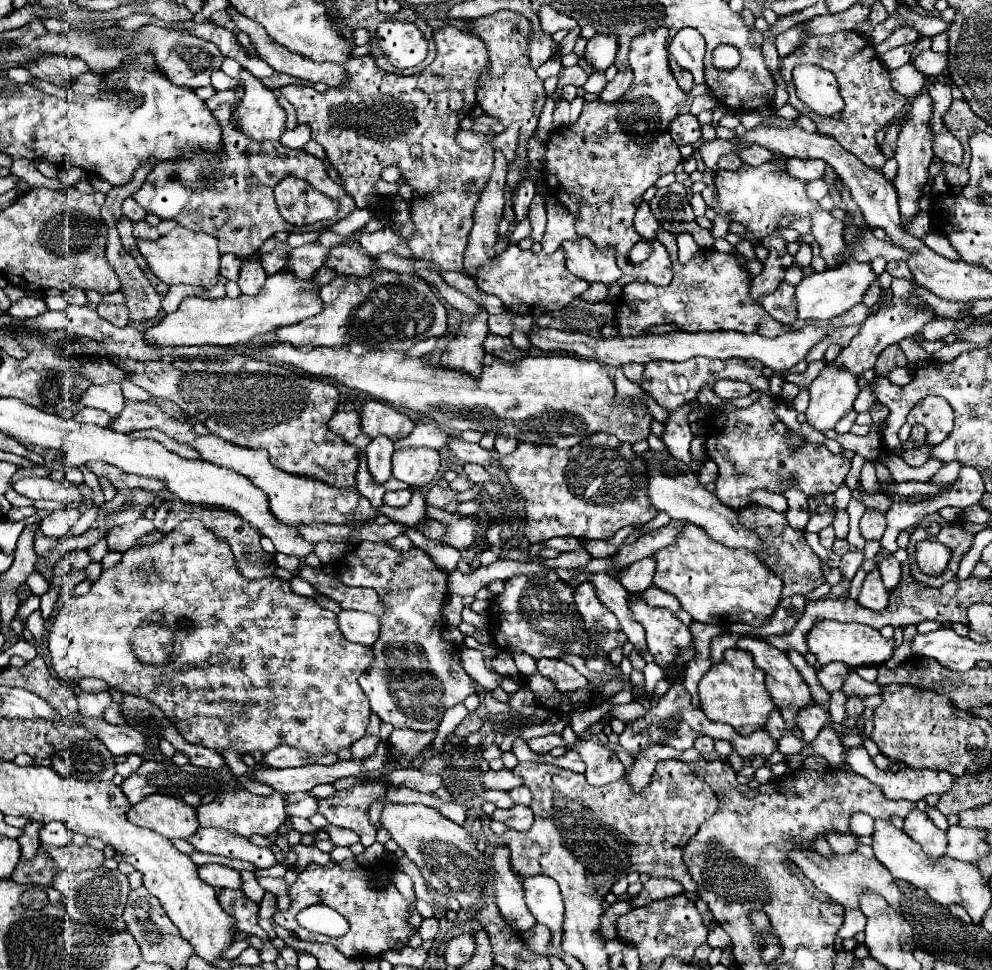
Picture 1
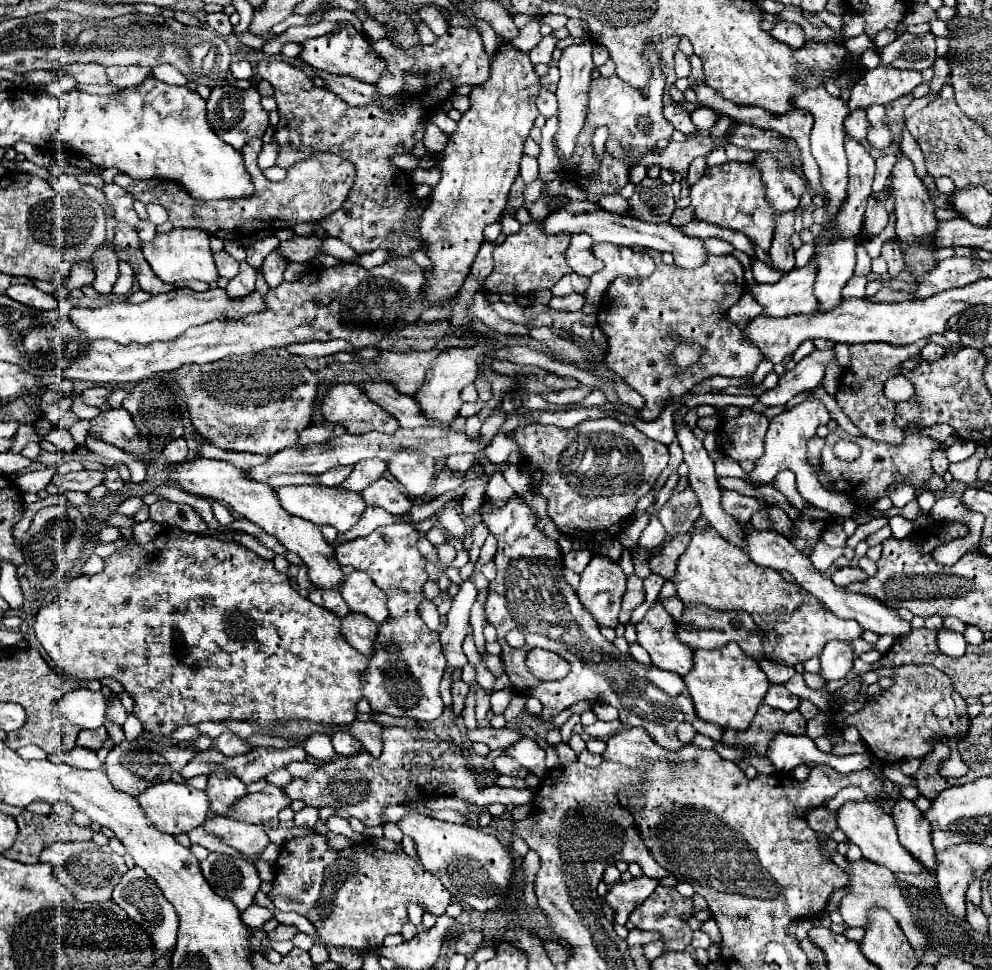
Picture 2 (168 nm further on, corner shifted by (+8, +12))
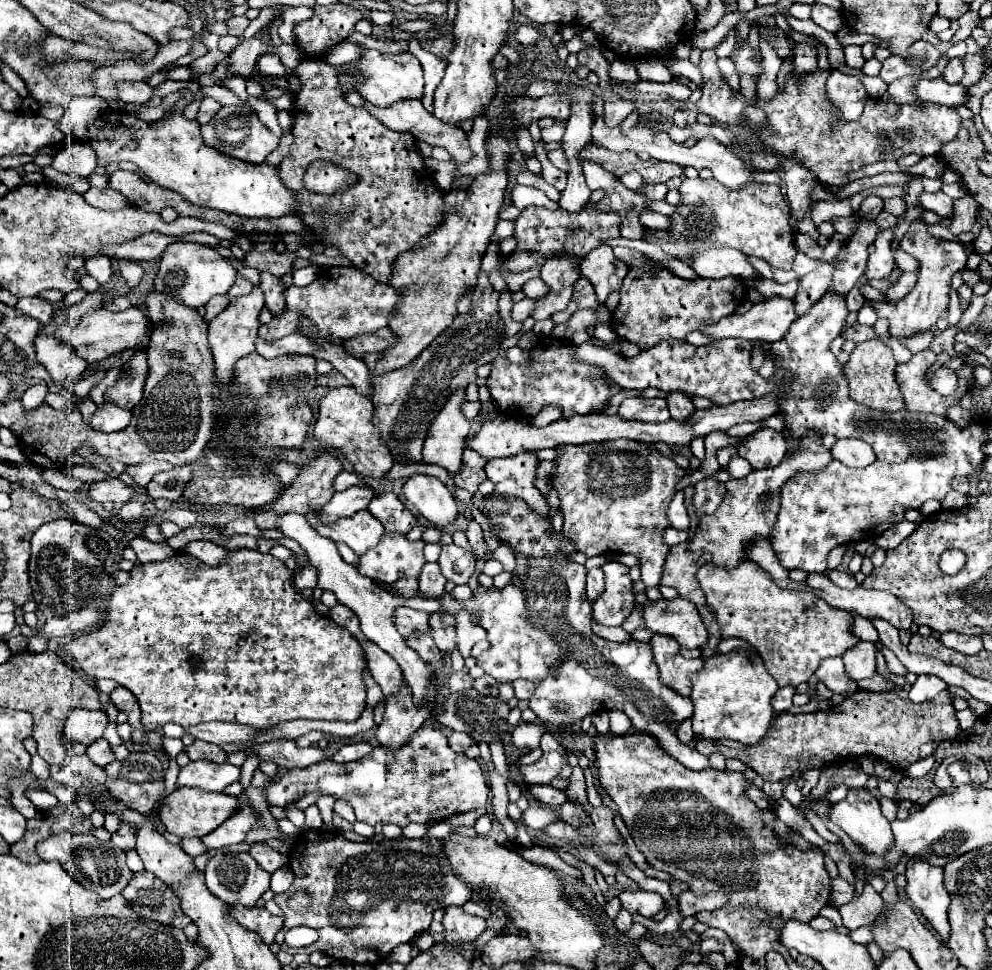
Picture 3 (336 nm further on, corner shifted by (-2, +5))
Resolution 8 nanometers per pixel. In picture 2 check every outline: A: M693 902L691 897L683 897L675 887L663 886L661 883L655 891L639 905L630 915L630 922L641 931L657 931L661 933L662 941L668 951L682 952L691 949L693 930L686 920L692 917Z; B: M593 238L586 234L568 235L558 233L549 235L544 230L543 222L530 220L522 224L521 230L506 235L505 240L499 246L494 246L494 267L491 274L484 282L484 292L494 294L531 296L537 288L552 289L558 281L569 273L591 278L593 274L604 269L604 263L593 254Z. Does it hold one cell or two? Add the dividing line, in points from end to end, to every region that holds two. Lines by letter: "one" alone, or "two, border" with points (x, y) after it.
A: one
B: two, border (571, 235), (564, 255), (568, 267), (572, 271)

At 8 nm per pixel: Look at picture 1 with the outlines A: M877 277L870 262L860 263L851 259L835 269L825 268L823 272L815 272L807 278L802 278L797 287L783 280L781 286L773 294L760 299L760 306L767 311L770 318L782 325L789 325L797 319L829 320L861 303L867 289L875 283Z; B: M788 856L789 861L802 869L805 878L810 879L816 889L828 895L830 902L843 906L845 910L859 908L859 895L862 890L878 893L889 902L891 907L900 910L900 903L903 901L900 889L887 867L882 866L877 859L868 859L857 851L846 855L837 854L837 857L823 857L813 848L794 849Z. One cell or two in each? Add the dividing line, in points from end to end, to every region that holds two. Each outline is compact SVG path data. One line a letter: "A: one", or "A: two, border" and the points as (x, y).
A: two, border (796, 287), (794, 294), (798, 318)
B: one

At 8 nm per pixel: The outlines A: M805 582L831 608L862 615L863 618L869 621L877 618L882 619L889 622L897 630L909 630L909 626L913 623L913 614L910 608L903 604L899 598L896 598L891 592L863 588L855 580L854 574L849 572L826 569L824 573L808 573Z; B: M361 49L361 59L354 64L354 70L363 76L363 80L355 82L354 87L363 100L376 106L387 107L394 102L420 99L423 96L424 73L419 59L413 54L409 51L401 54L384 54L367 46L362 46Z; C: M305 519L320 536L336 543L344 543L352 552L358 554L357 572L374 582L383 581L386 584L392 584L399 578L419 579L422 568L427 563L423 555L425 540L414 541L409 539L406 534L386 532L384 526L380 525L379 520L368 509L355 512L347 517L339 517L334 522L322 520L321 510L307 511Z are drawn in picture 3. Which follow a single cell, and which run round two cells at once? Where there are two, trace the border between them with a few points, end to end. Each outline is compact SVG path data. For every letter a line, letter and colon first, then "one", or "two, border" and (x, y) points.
A: two, border (823, 573), (834, 583), (845, 589), (859, 586)
B: one
C: two, border (385, 530), (377, 544), (359, 556)

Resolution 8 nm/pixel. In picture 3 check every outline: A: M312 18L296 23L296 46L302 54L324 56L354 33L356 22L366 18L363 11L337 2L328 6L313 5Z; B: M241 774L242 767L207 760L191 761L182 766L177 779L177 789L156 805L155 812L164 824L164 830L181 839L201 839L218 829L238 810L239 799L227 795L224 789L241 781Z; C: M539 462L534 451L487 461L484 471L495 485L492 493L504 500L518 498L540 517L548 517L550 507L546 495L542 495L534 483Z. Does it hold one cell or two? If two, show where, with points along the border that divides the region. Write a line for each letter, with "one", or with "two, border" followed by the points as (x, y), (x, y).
A: one
B: two, border (178, 787), (191, 786), (206, 791), (223, 793)
C: one

